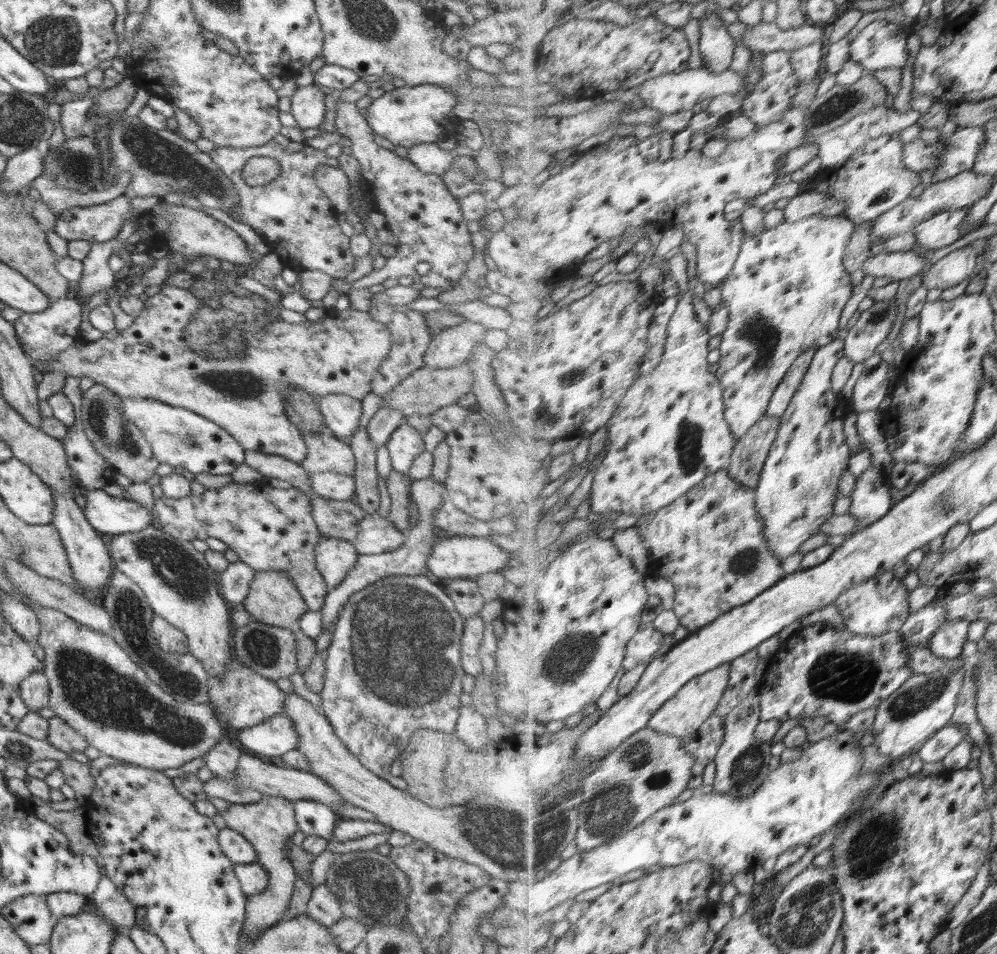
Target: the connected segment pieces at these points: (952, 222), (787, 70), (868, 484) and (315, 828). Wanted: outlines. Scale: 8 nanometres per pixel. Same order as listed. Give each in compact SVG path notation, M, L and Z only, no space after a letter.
M969 208L951 209L926 220L914 230L918 244L925 251L940 250L954 244L972 231L963 227L968 214Z
M776 51L765 54L766 60L762 64L762 77L754 86L752 94L743 100L742 114L748 115L760 127L768 126L781 121L795 103L796 95L802 86L801 80L796 76L792 54L790 51Z
M873 466L859 476L850 507L850 514L860 520L854 532L872 526L892 510L892 486L888 476Z
M290 801L294 808L298 830L307 835L316 835L332 841L333 830L340 817L329 806L313 801Z

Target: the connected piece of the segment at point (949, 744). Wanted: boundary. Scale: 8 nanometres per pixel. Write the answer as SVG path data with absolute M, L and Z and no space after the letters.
M951 724L942 728L933 738L922 744L915 754L925 762L940 762L949 756L958 745L968 739L963 726Z

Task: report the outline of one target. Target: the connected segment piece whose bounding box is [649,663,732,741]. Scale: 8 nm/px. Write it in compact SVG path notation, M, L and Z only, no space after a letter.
M730 663L720 666L717 670L710 671L699 677L695 681L690 681L677 695L672 698L661 710L650 720L649 728L658 733L677 737L682 740L690 740L699 735L701 729L717 713L718 706L721 705L729 690L732 666Z

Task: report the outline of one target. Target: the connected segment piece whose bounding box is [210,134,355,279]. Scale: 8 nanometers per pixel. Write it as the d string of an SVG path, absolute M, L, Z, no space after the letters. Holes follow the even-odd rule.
M282 134L275 136L264 146L232 148L222 146L210 153L220 171L238 190L240 205L228 214L243 224L250 225L265 241L272 244L272 253L278 256L283 267L294 272L320 270L337 279L344 279L355 268L355 257L349 248L348 236L344 236L337 222L338 212L330 200L318 188L314 179L315 169L322 166L338 167L338 159L328 157L322 150L305 142L290 141ZM253 156L270 156L280 166L279 176L265 186L249 186L241 176L242 168Z

